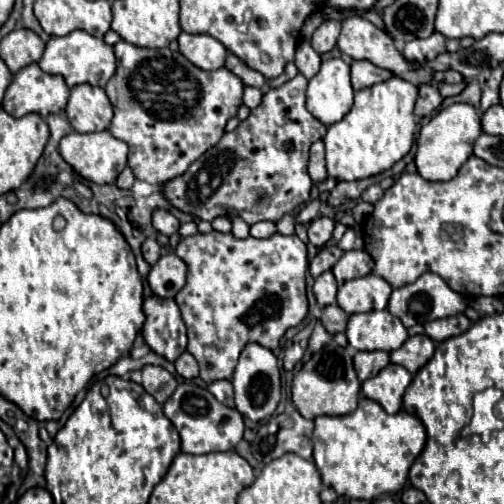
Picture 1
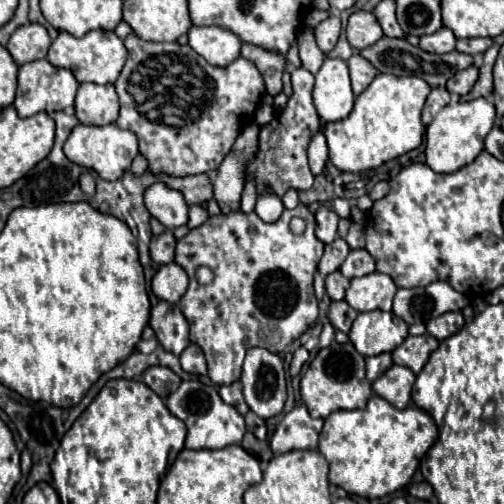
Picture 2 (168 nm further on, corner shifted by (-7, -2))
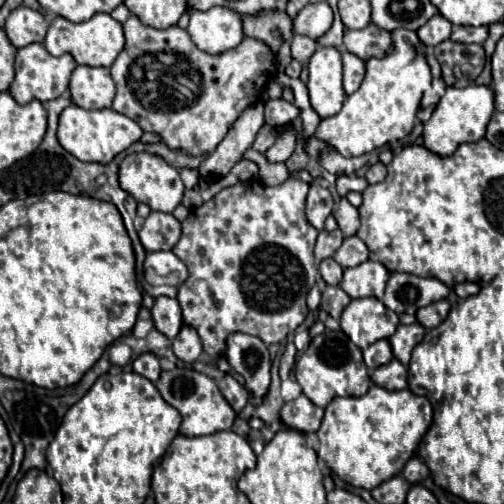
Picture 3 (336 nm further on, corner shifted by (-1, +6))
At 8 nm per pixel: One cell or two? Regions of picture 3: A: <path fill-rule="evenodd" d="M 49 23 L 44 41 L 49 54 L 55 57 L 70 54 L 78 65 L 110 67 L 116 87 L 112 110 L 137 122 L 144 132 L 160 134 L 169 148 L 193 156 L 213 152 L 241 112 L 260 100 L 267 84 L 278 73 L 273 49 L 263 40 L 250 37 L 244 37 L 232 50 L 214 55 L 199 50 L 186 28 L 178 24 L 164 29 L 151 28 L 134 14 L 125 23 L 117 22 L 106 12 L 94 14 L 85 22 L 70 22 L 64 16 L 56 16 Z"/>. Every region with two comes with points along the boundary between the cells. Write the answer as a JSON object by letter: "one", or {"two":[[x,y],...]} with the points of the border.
{"A":{"two":[[122,23],[125,42],[110,66]]}}

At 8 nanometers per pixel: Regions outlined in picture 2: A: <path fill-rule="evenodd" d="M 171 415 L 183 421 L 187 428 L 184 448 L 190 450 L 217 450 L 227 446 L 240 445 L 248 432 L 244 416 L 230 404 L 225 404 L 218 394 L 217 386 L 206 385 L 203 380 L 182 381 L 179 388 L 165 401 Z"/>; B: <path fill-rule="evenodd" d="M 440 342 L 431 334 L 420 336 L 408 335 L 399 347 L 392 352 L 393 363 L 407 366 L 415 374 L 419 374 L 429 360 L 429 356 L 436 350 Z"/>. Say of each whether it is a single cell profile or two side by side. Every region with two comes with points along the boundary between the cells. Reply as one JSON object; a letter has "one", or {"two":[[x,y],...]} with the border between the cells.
{"A":"one","B":"one"}

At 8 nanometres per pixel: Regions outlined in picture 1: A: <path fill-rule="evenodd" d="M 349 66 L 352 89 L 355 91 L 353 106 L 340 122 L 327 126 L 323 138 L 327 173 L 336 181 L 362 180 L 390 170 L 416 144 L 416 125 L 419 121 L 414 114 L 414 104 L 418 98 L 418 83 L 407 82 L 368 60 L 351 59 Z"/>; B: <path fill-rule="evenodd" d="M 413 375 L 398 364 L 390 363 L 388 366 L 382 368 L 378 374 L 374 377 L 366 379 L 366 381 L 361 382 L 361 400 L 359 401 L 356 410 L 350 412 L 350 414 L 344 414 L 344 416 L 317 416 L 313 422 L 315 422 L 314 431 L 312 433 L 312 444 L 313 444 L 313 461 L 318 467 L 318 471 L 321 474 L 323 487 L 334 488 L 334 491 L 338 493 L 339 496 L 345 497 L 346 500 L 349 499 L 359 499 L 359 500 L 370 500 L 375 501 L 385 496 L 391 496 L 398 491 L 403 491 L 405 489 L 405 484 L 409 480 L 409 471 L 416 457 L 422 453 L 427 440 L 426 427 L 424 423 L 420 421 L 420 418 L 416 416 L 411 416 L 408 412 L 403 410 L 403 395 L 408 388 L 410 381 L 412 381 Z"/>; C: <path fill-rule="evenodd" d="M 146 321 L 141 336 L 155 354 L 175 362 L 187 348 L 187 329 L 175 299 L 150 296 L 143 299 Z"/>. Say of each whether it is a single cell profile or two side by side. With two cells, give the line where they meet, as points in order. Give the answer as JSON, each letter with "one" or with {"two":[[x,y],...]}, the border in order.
{"A":{"two":[[392,76],[373,83],[355,91]]},"B":{"two":[[362,396],[377,401],[389,413],[394,413],[400,408],[402,409]]},"C":"one"}

